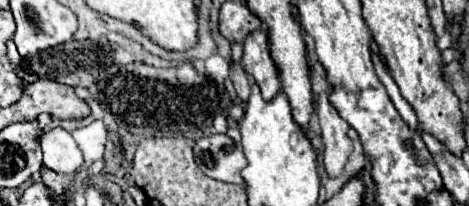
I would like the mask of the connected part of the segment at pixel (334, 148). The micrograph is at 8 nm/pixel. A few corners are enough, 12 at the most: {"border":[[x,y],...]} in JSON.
{"border":[[317,96],[325,168],[337,176],[353,150],[349,124],[329,102]]}

